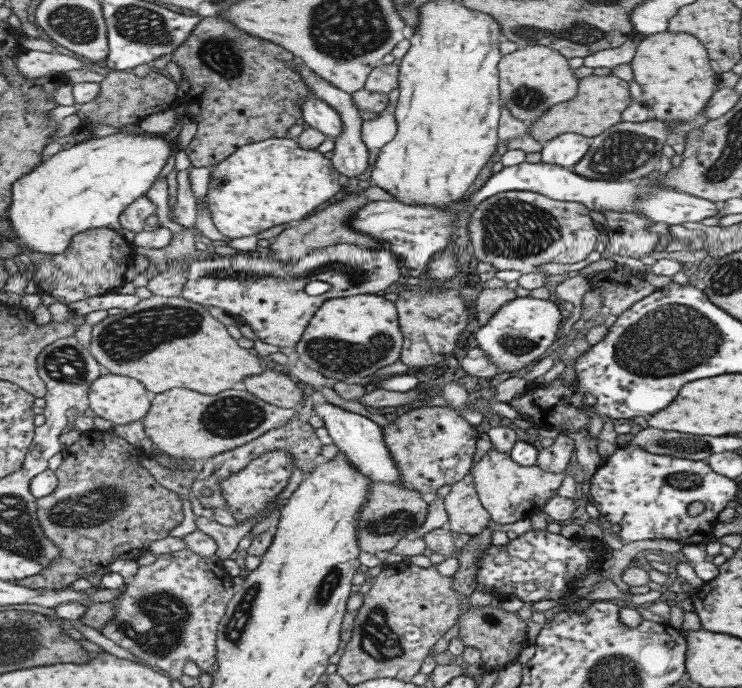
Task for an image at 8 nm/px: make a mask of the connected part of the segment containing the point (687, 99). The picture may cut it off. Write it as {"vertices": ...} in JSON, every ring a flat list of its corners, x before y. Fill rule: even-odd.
{"vertices":[[666,30,661,33,643,36,642,40,637,44,635,55,631,60,633,77,642,89,642,102,649,109,650,118,666,124,679,125,670,129,670,133,680,136,685,132,686,138,690,138,690,134,696,129,702,129,710,119,706,117,706,106,714,91,720,88,719,75,712,68,707,55,706,47,693,34,688,33,671,33]]}

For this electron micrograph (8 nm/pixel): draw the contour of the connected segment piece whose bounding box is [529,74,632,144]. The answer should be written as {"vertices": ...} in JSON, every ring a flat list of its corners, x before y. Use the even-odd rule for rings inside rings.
{"vertices":[[590,75,579,79,576,96,569,101,552,106,534,124,529,125,530,134,535,141,544,144,565,133,575,133,584,137,596,137,610,126,622,122,622,113,631,100,628,81,616,75]]}

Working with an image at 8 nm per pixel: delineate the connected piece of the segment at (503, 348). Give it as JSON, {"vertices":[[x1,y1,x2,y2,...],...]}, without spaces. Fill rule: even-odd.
{"vertices":[[516,297,503,304,475,334,477,347,497,366,498,372,514,376,526,366,542,360,556,340,556,332,564,323,558,304,548,299]]}

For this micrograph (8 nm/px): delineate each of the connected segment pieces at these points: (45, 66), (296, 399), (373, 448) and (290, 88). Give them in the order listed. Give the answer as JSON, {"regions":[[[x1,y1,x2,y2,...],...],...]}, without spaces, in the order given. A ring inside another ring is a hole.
{"regions":[[[24,50,16,59,19,71,29,79,52,73,65,73,83,68,86,62,78,56]],[[267,368,260,374,244,378,241,387,256,398,280,408,294,408,302,402,303,394,297,382,284,373]],[[327,401,314,406,313,410,323,418,325,428,332,437,333,443,342,454,346,455,347,461,352,466,355,466,355,469,362,471,373,482,382,481,410,487,399,476,395,460,393,460,393,456,391,456,383,441,383,429,376,422,366,416,342,409]],[[219,15,201,19,188,40,175,50,172,59,182,66,182,78,187,78,191,84,191,89,186,91,186,98,182,98,182,110,185,111,185,116,198,124,197,134,194,134,191,145,184,150,192,167,217,165,218,162,230,158,230,154,239,147,252,142,289,137,289,129,302,118,300,103,308,97,317,97,297,70,293,69,297,59,291,52,273,42,238,30]]]}

